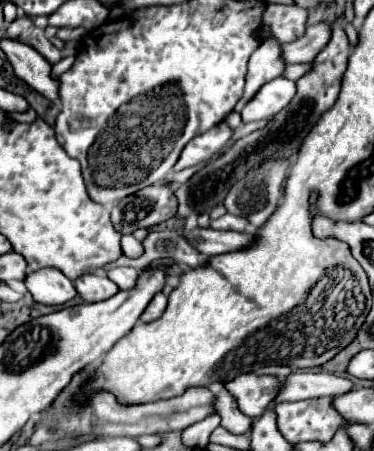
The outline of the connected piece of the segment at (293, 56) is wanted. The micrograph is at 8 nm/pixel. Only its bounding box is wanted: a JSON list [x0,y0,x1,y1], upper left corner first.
[283,21,331,63]

